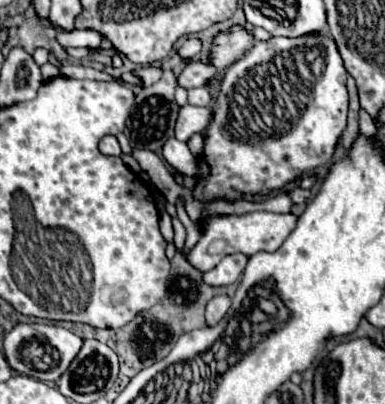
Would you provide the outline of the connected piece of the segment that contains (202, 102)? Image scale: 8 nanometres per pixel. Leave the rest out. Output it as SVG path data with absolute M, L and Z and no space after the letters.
M201 86L201 88L191 88L191 90L189 90L189 104L193 104L193 106L209 106L209 104L211 104L209 90L207 90L205 86Z

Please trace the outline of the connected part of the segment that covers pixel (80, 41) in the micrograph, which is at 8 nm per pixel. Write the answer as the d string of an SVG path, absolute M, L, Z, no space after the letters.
M75 29L73 32L63 32L57 36L57 42L63 46L85 46L85 48L99 48L101 34L93 30Z

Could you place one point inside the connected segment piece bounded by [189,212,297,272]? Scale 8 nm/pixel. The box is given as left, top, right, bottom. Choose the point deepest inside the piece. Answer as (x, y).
(249, 233)

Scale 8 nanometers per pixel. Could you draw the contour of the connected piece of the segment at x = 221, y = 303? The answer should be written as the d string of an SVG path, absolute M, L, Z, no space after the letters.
M215 296L209 304L207 304L207 310L205 310L205 320L207 320L207 326L215 326L229 310L231 306L231 300L227 296Z

